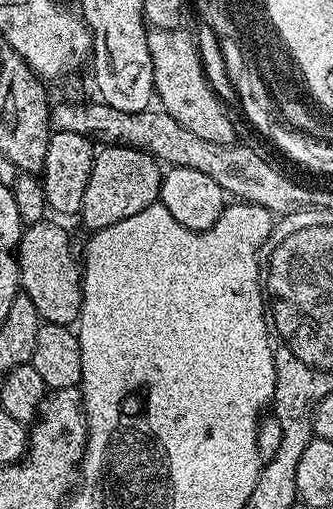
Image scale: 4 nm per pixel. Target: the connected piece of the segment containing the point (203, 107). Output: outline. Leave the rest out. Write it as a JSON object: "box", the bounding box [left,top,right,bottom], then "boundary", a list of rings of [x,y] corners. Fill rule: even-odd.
{"box":[148,34,239,145],"boundary":[[[154,34],[149,40],[148,52],[152,58],[154,93],[161,109],[172,116],[176,124],[184,124],[188,132],[204,140],[212,140],[212,144],[235,145],[239,138],[234,118],[230,115],[231,107],[219,99],[210,86],[201,58],[195,57],[190,38],[185,34]]]}

